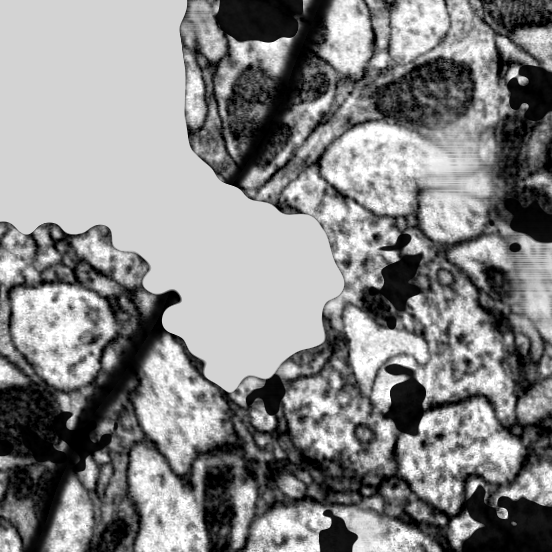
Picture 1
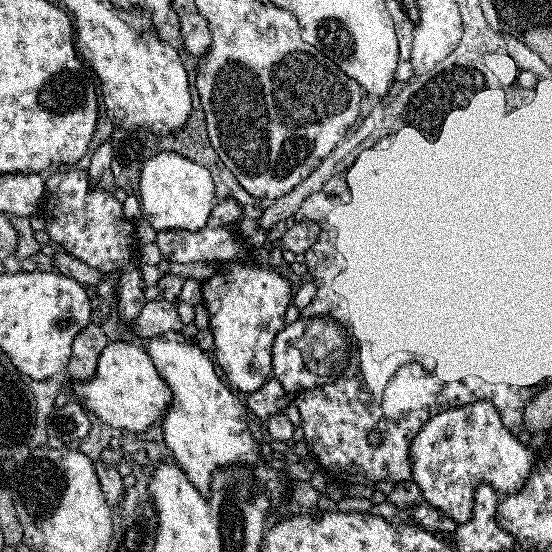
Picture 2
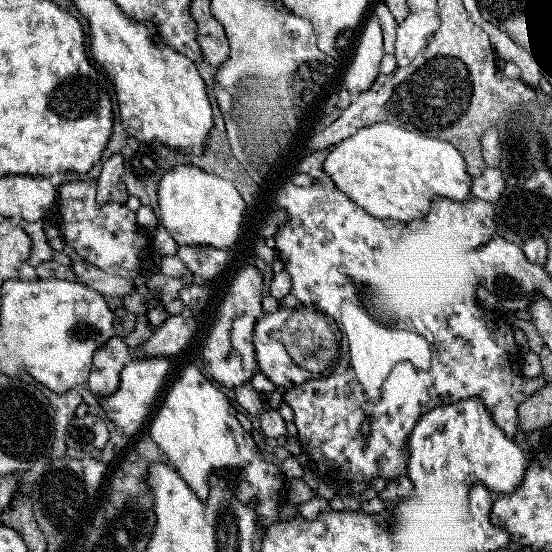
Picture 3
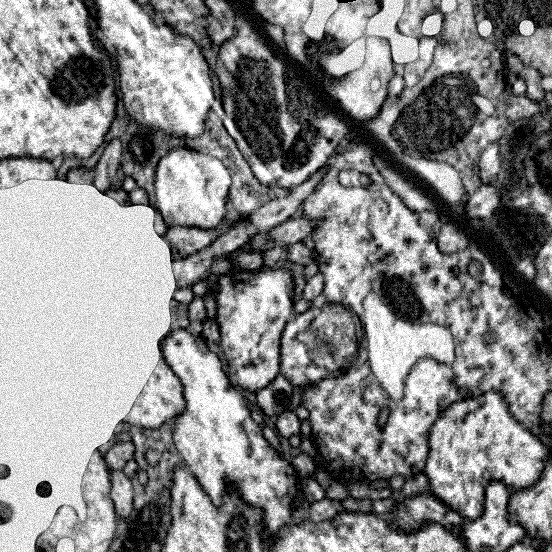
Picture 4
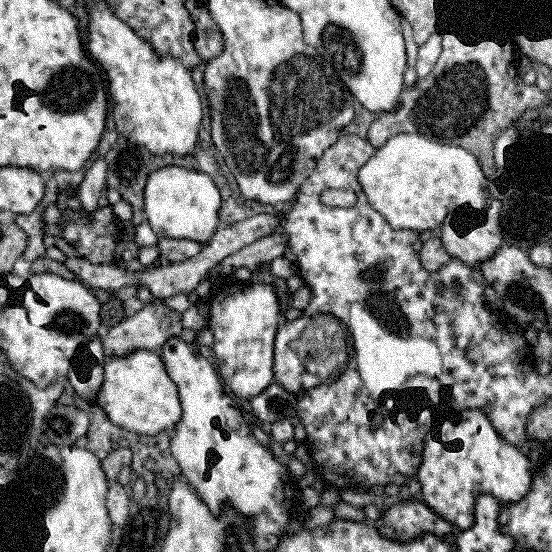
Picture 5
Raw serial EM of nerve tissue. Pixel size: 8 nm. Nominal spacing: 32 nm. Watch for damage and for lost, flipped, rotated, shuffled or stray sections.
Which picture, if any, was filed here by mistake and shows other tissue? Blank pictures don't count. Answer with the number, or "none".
none

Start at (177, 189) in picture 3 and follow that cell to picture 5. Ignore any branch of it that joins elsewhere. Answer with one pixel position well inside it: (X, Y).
(180, 202)

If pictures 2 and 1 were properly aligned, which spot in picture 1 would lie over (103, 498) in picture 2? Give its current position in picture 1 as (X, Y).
(82, 488)

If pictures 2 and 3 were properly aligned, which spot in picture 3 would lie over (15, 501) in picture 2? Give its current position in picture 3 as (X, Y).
(37, 512)

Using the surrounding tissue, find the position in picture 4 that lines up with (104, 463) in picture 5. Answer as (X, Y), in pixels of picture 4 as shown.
(110, 458)

